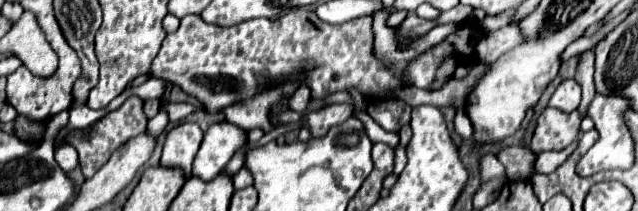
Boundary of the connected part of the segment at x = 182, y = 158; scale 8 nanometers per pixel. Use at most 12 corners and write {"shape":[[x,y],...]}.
{"shape":[[195,122],[175,124],[165,138],[161,166],[191,176],[203,140]]}

